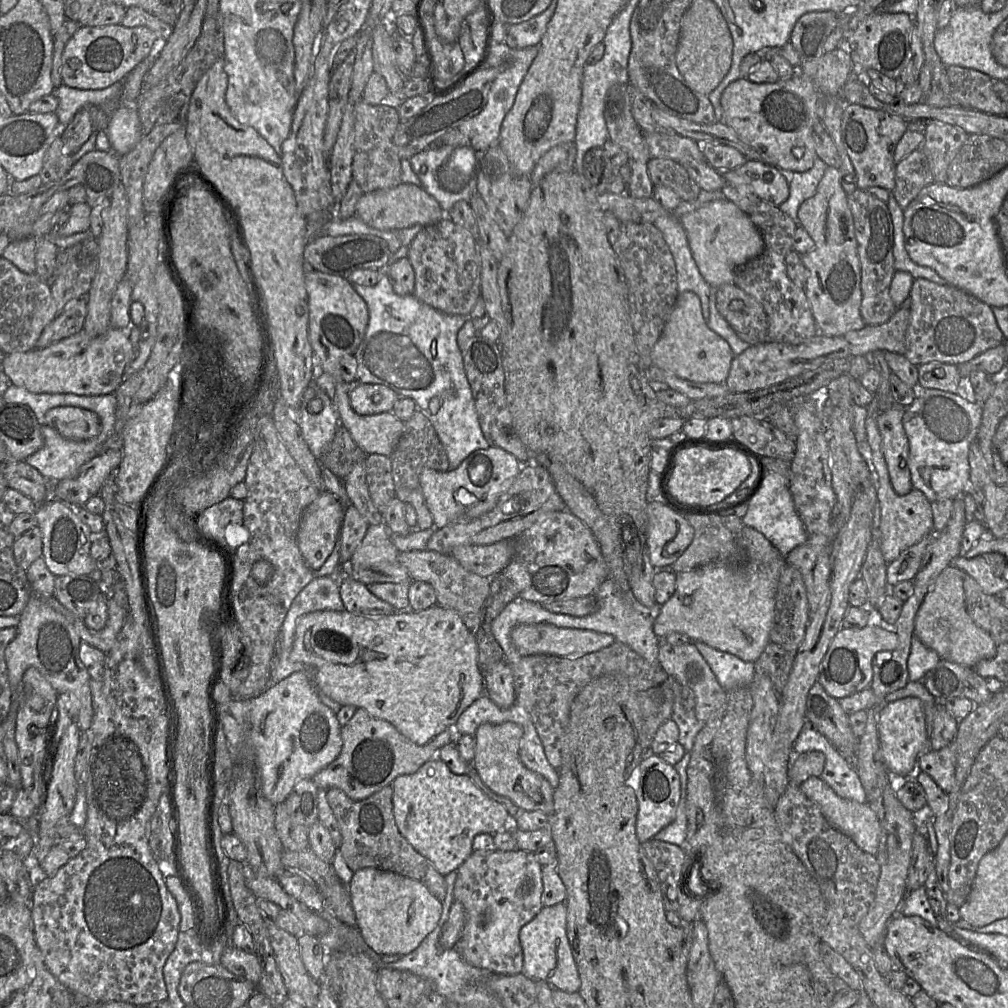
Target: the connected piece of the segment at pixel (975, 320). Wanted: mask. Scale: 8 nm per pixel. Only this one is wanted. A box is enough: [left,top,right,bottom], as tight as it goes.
[903,278,1005,365]

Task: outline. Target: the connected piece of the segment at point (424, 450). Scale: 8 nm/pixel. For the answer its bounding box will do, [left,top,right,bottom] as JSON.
[390,409,449,529]

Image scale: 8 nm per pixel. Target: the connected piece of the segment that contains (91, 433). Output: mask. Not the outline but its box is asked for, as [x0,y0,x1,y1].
[45,406,102,441]

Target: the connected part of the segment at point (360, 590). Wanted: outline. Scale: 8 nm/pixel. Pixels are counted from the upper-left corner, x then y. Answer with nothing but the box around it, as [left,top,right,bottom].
[339,577,397,617]

